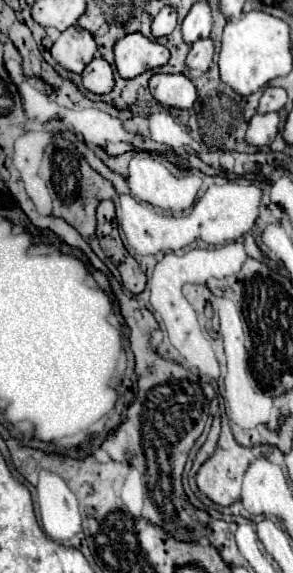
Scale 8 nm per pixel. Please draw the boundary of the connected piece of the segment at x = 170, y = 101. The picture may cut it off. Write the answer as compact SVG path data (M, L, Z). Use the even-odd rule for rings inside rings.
M156 73L150 79L150 93L160 105L166 105L166 107L192 109L192 105L196 101L194 83L182 73L178 73L178 75Z

